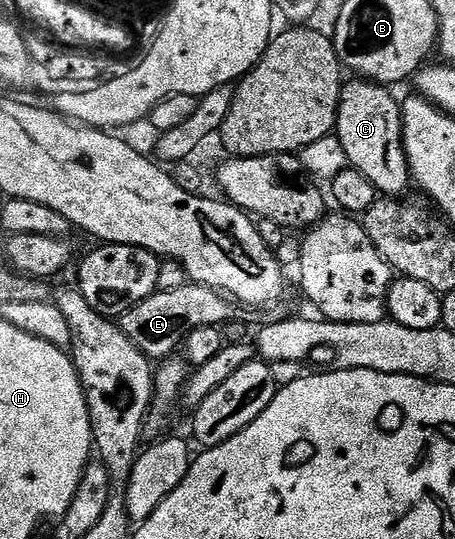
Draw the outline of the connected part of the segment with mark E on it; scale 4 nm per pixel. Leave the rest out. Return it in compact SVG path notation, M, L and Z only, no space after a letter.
M189 281L173 290L157 289L146 300L132 306L121 314L118 325L123 334L131 340L150 360L171 358L177 353L185 336L194 328L203 326L223 327L224 322L236 318L237 303L220 291Z

